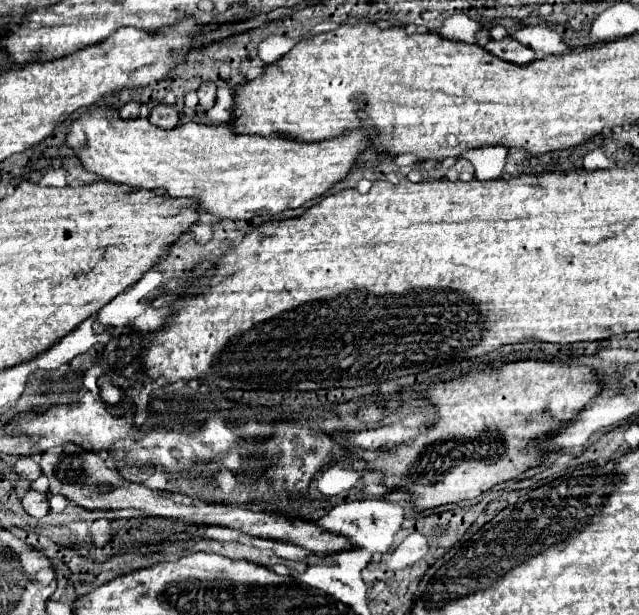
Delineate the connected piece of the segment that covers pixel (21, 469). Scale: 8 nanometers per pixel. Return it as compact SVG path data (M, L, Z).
M19 458L19 462L15 464L15 472L19 476L23 476L25 480L29 480L29 482L37 480L43 474L41 468L39 468L39 464L33 458Z

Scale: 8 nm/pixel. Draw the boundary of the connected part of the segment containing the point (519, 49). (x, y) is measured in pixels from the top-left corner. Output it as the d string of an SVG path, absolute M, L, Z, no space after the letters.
M507 36L505 40L489 40L485 46L487 52L491 52L493 56L517 64L517 66L525 66L529 62L535 60L535 52L523 44L519 44L515 38Z

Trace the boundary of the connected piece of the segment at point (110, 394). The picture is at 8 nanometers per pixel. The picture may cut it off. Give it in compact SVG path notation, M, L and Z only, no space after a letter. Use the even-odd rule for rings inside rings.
M103 378L103 380L101 380L101 398L103 398L105 404L115 406L115 404L119 404L119 402L123 400L123 394L121 394L115 386L111 386L109 380Z

